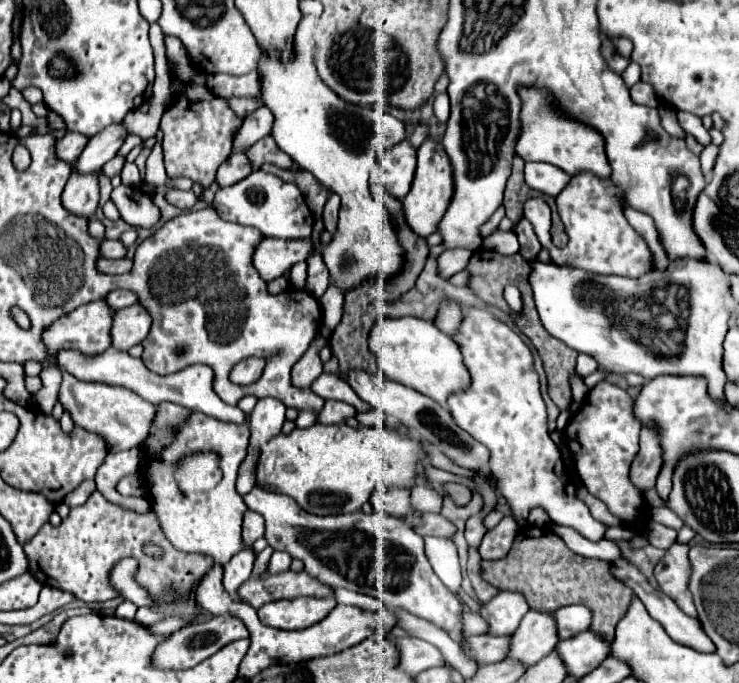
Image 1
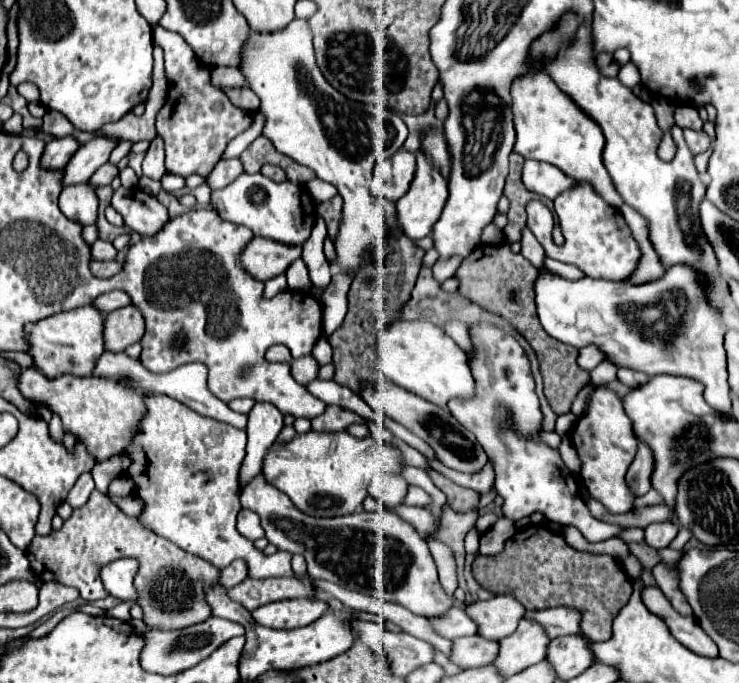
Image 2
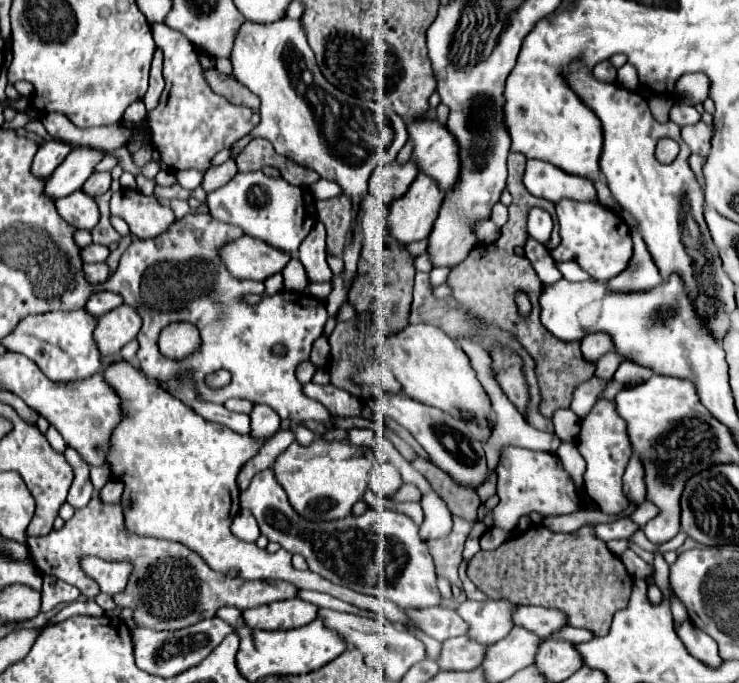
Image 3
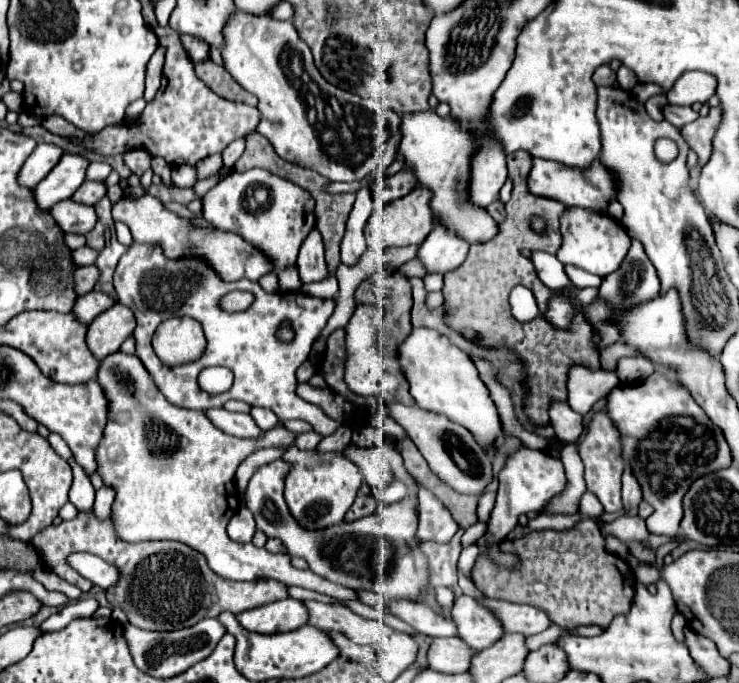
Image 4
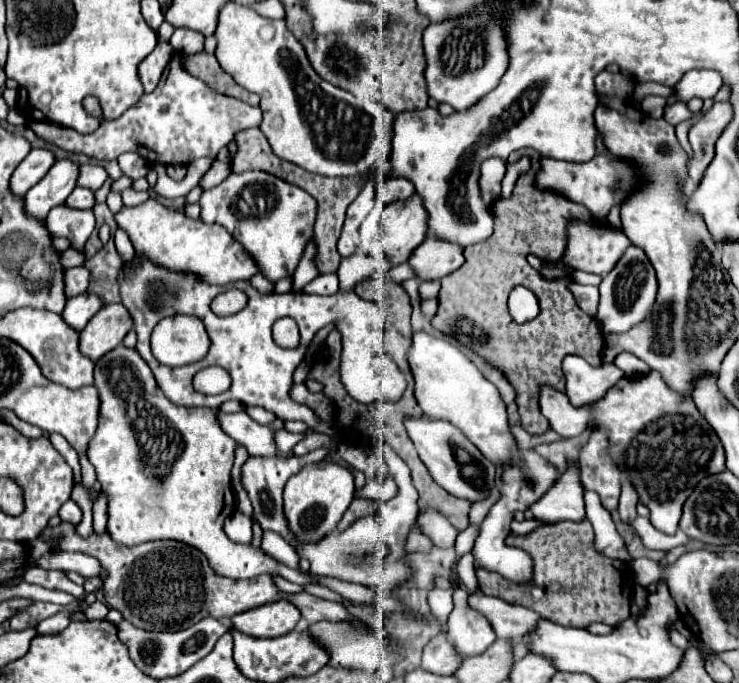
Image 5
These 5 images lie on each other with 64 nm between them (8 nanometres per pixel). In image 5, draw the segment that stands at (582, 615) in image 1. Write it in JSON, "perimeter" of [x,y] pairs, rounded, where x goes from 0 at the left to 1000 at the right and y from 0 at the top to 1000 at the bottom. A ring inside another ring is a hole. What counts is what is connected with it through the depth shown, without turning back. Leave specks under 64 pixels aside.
{"perimeter":[[[652,867],[633,873],[633,890],[658,902],[674,934],[704,934],[728,911],[728,899],[723,893],[655,873]]]}

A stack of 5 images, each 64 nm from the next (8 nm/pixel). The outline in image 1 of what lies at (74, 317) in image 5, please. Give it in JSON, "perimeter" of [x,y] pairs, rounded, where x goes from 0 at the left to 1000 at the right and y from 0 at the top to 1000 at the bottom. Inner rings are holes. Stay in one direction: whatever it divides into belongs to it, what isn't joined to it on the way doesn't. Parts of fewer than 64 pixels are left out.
{"perimeter":[[[154,425],[141,439],[143,439],[143,445],[149,445],[149,451],[162,454],[162,451],[184,445],[184,430],[176,428],[176,425]]]}

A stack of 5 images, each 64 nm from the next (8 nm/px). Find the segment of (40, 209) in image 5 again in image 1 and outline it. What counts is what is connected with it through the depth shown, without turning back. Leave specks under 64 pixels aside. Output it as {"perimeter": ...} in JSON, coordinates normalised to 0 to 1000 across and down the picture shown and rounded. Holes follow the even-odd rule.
{"perimeter":[[[149,182],[146,187],[133,193],[133,199],[124,199],[119,205],[116,217],[111,220],[111,225],[106,228],[106,234],[97,246],[103,252],[114,252],[114,255],[133,252],[146,234],[152,234],[157,228],[160,217],[171,199],[173,196],[165,187],[165,182]]]}

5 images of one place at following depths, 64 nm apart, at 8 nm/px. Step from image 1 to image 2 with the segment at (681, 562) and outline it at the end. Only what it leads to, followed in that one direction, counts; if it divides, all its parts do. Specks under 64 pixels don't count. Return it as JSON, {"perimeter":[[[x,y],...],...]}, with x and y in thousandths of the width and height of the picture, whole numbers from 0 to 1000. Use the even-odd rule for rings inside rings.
{"perimeter":[[[888,826],[882,833],[885,846],[893,858],[893,864],[901,870],[901,876],[907,878],[909,890],[915,896],[920,896],[923,902],[926,899],[936,899],[936,890],[931,887],[928,876],[923,873],[920,861],[917,861],[917,849],[915,849],[915,835],[907,829],[907,826]]]}

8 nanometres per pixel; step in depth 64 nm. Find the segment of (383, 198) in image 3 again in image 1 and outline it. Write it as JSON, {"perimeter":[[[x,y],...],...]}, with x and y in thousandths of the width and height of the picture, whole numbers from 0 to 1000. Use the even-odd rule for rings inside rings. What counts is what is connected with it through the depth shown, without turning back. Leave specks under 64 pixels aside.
{"perimeter":[[[552,205],[530,214],[514,234],[514,252],[509,269],[514,269],[528,287],[544,293],[558,269],[563,249],[563,217],[552,211]]]}

